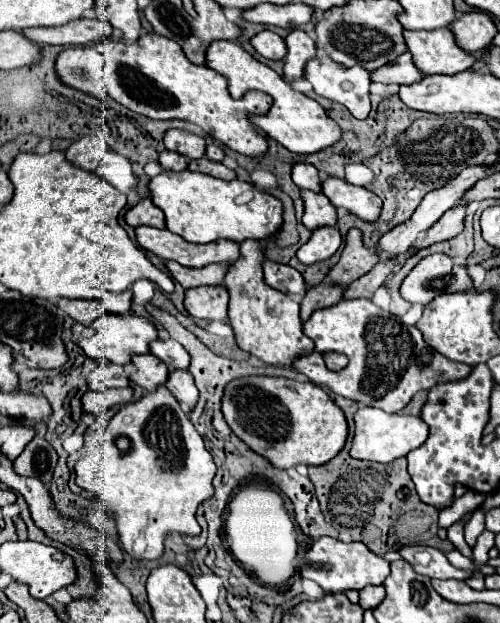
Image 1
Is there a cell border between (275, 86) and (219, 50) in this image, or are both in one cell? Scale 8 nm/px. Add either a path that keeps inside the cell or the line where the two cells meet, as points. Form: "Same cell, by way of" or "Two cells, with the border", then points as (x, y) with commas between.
Same cell, by way of (247, 68)

